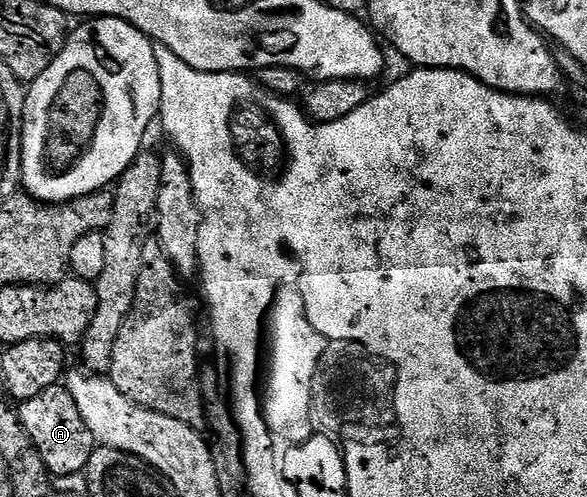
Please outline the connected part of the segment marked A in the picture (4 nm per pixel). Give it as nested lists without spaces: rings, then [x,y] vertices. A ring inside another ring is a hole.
[[[60,384],[41,392],[41,396],[33,396],[33,400],[18,407],[17,413],[19,423],[31,437],[36,452],[52,475],[82,474],[86,471],[89,456],[97,443],[93,432],[85,428],[85,420],[81,420],[81,412],[77,412],[77,404],[66,385]]]

